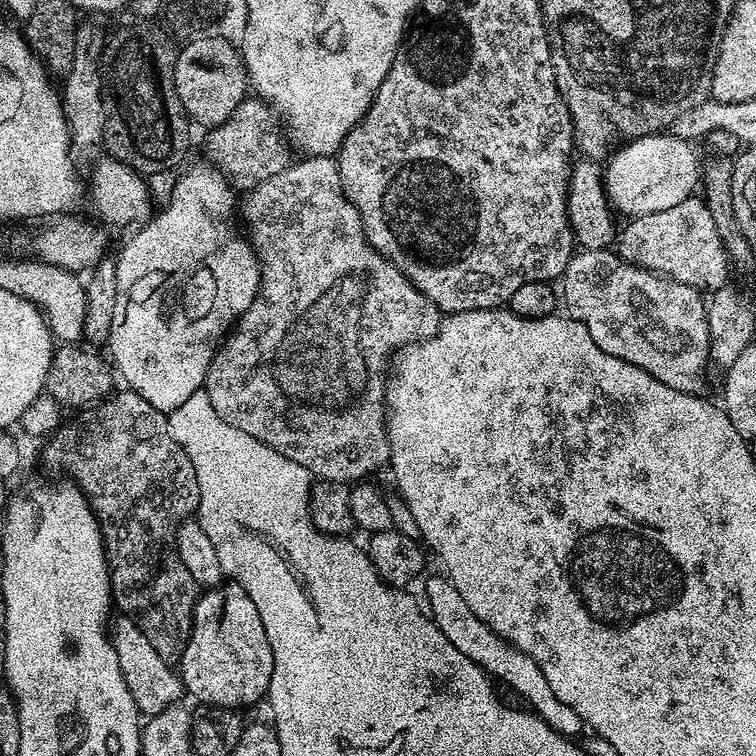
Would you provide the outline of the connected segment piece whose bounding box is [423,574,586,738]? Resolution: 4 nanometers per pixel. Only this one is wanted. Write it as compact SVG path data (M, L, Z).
M439 575L432 576L425 582L423 599L433 622L438 630L442 630L442 634L446 634L446 638L450 638L451 644L457 650L462 650L462 654L466 654L466 658L470 658L470 662L478 665L489 677L509 684L525 700L523 703L561 736L576 738L580 731L585 731L586 725L578 718L578 714L574 714L574 710L570 710L566 702L558 702L558 697L554 695L554 690L550 690L550 682L546 682L546 674L542 674L538 662L534 662L530 654L522 654L522 650L503 640L497 632L490 630L490 626L486 626L486 622L482 622L482 618L478 618L478 614L474 614L474 610L470 610L466 602L462 602L462 594L458 594L447 575Z

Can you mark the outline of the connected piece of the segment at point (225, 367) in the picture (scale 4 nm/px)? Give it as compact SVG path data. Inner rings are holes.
M309 156L300 158L300 161L297 159L281 173L267 178L243 198L244 224L248 227L246 239L256 251L256 261L260 264L260 289L254 302L250 302L250 306L216 349L216 357L210 362L210 370L204 379L203 391L208 393L214 410L223 420L230 422L230 426L238 426L238 430L250 434L250 438L258 438L258 442L278 450L278 454L286 454L286 458L298 462L298 466L306 466L306 470L310 470L310 474L317 481L341 486L363 481L371 477L368 476L371 472L376 472L383 464L385 467L389 463L390 446L383 389L390 357L405 344L414 344L417 340L431 336L440 326L442 313L404 277L402 270L395 268L386 257L370 246L364 236L364 227L356 207L344 197L340 188L338 164L333 157Z

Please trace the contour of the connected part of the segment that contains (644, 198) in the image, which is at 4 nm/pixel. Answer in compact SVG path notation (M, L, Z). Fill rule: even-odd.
M653 134L639 136L637 140L627 141L620 147L611 153L608 168L606 164L603 169L602 183L604 191L608 193L609 205L621 217L631 218L658 210L670 210L670 206L686 202L686 198L697 191L698 164L696 168L696 156L689 141L679 140L671 134Z

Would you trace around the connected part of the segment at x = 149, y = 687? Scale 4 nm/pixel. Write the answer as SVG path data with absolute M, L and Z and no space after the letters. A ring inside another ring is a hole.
M120 614L111 621L110 639L114 654L118 654L118 667L122 669L122 678L126 678L126 690L130 690L130 698L138 706L145 717L157 716L162 710L171 708L185 699L186 689L183 680L174 671L173 665L162 662L158 658L158 650L150 646L146 634L138 630L138 626L129 616Z

